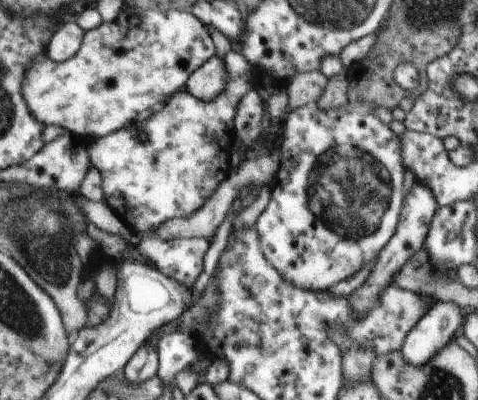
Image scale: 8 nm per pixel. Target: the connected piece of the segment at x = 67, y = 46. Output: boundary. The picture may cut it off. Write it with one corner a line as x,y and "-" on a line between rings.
69,17
59,25
48,47
47,55
57,62
72,59
81,50
86,32
74,17

